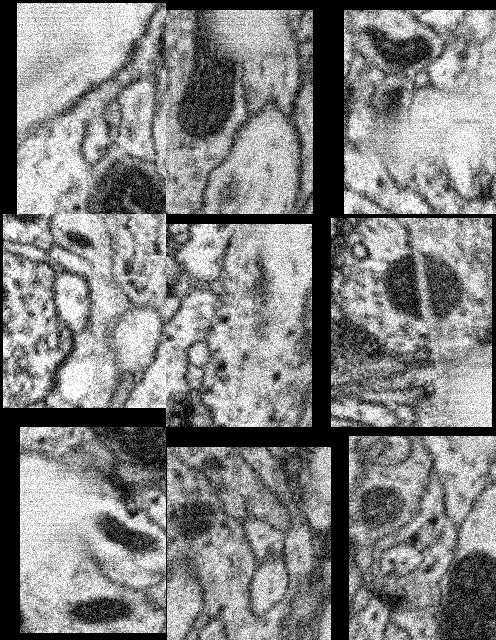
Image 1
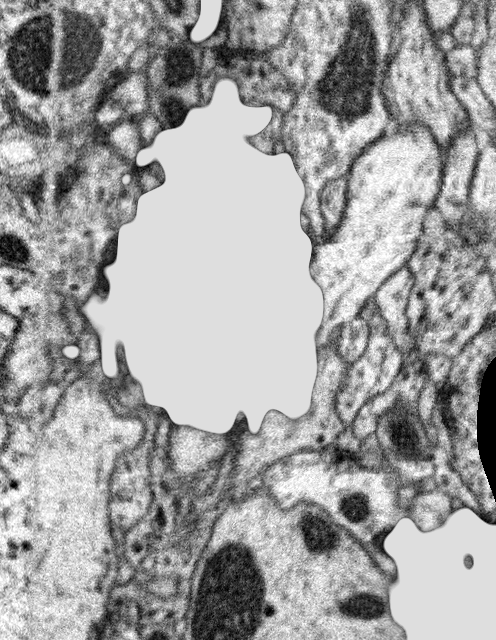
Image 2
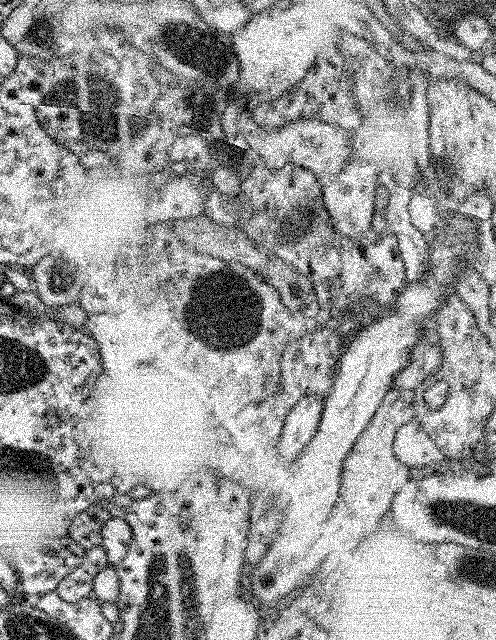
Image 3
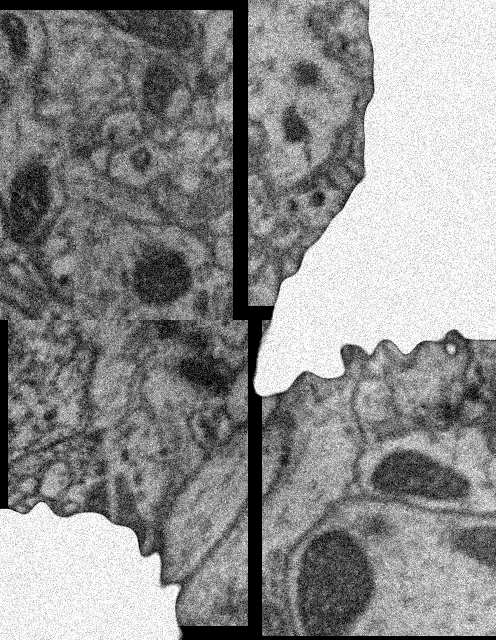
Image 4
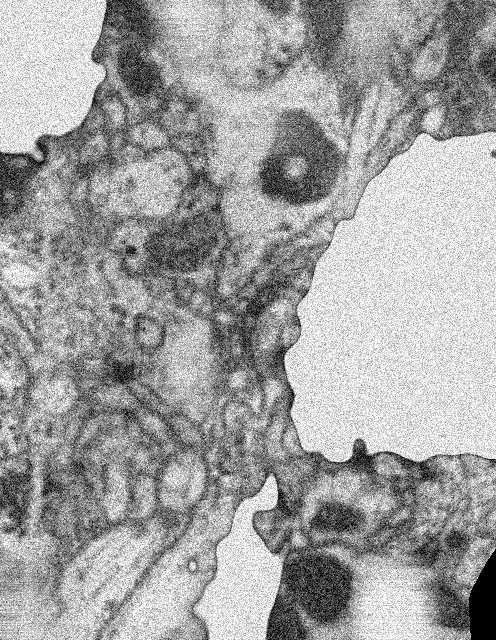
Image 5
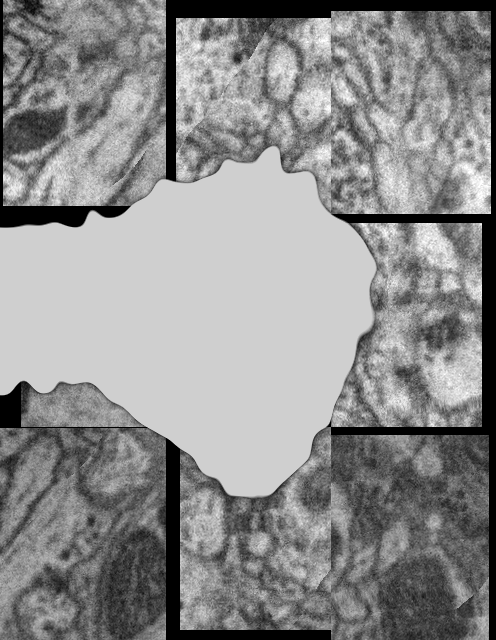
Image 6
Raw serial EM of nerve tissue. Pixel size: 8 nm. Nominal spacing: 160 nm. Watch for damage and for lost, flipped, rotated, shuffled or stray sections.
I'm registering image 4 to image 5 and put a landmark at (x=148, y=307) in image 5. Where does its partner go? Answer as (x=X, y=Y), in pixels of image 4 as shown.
(x=177, y=279)

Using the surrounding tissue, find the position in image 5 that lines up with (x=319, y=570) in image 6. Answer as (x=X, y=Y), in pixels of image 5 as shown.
(x=276, y=410)

